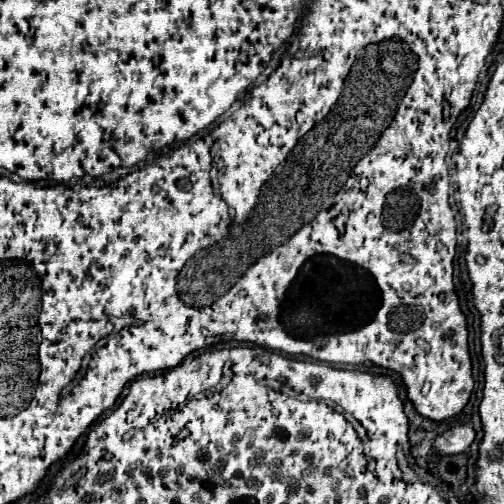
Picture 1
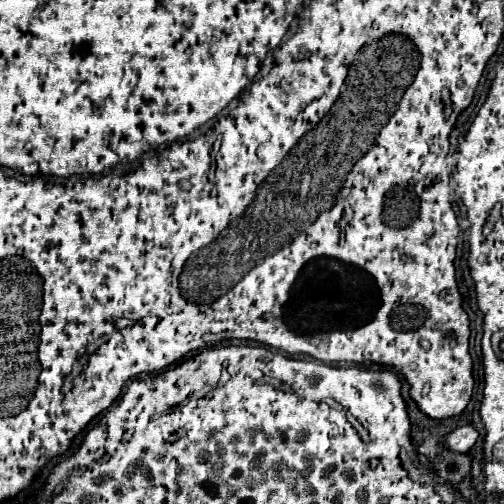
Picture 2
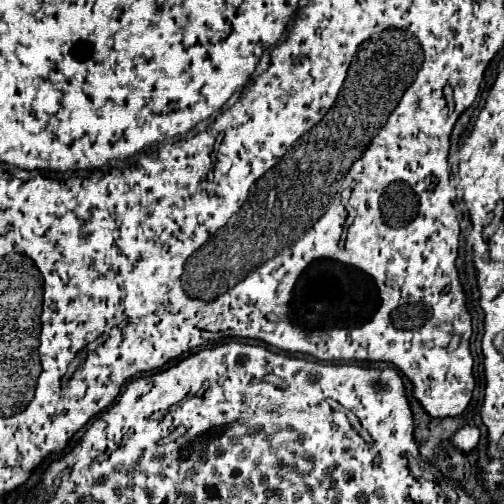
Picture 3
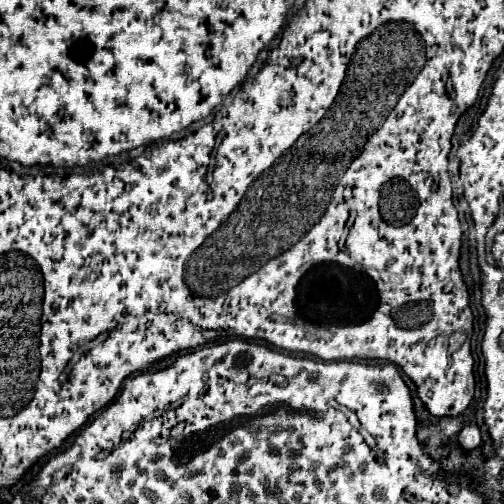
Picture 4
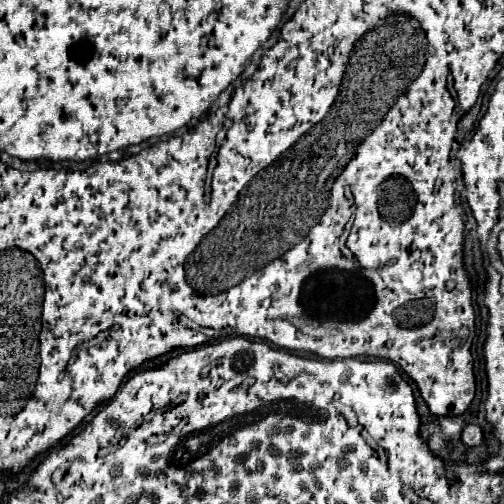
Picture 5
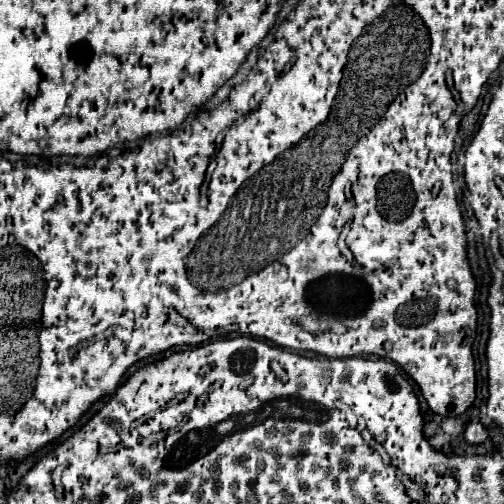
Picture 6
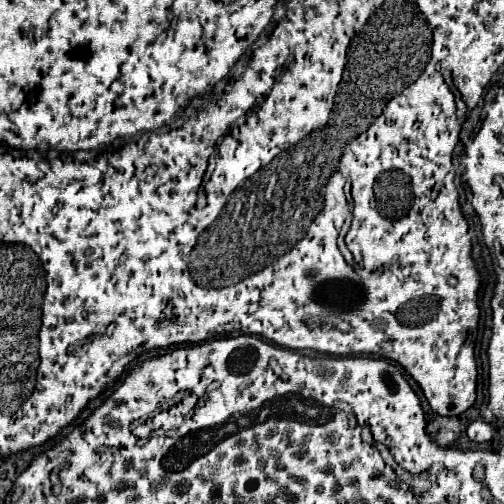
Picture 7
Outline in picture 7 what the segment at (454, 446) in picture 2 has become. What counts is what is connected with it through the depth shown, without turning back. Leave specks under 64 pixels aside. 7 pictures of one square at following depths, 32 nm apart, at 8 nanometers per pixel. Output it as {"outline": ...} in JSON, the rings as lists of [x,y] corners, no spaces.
{"outline":[[[480,418],[480,420],[476,420],[476,422],[472,422],[472,424],[468,426],[466,434],[468,434],[468,438],[474,440],[474,442],[490,442],[490,440],[496,436],[496,428]]]}

